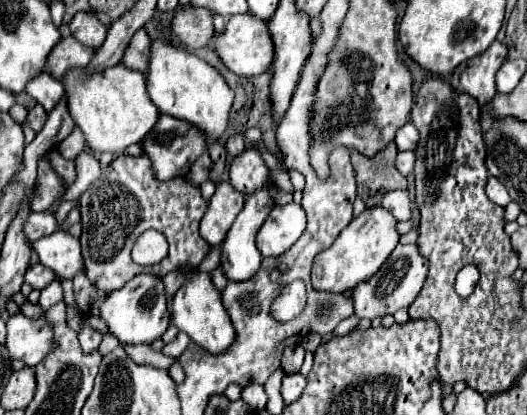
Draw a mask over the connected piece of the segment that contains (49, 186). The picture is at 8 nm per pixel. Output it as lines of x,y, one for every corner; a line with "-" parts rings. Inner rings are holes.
46,156
38,162
38,169
40,169
38,171
38,183
36,183
36,191
34,191
34,197
32,197
30,203
34,212
46,211
66,191
62,179
56,173
52,173
50,163
46,161

